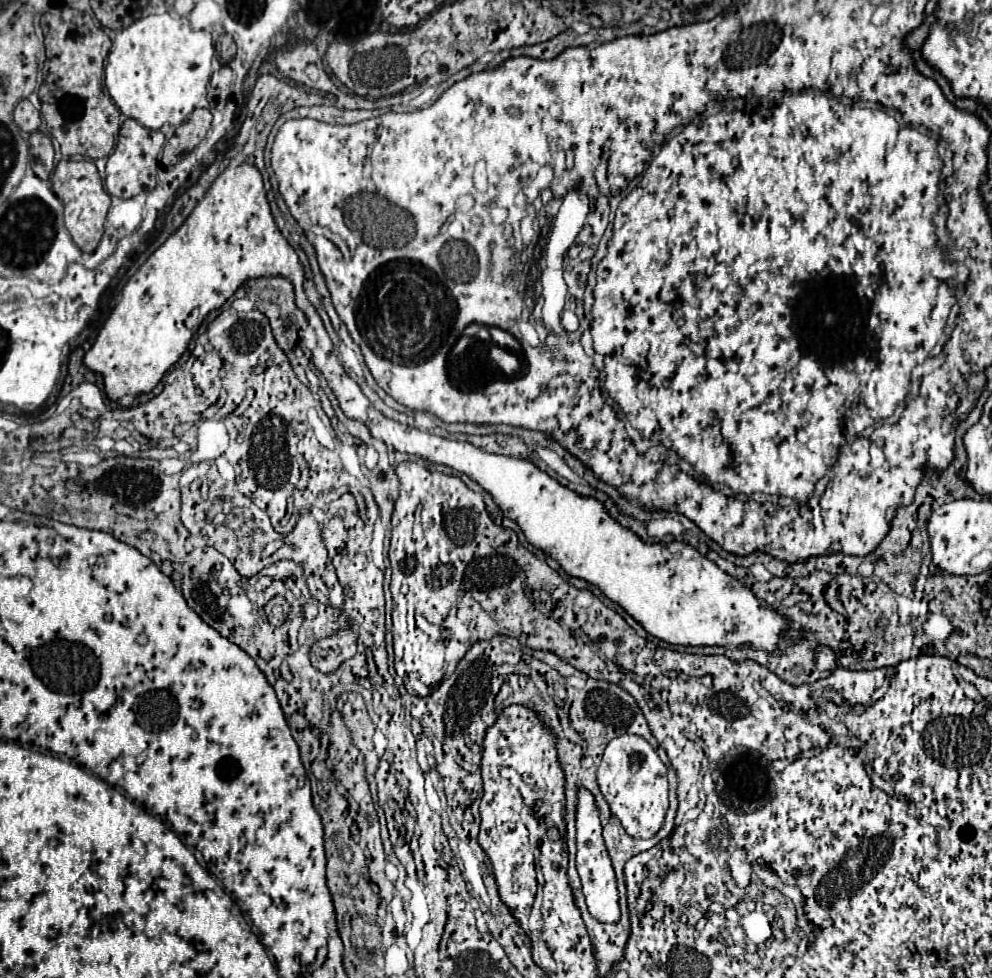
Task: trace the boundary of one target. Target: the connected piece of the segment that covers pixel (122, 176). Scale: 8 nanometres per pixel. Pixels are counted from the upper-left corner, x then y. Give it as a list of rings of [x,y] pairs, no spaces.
[[[126,119],[120,127],[120,137],[116,149],[110,153],[106,163],[106,189],[110,195],[116,197],[134,197],[142,191],[152,191],[156,187],[156,167],[158,167],[158,153],[164,145],[164,133],[152,131],[142,127],[134,119]]]

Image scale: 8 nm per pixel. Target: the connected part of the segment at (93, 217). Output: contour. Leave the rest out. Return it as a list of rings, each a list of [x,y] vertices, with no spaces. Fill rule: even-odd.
[[[92,159],[60,161],[52,175],[52,191],[64,203],[64,223],[66,223],[66,229],[70,231],[74,243],[84,253],[92,253],[102,239],[104,221],[106,221],[108,207],[110,207],[110,195],[106,193],[104,185],[102,185],[102,179],[100,179],[100,173],[98,173],[94,161]]]

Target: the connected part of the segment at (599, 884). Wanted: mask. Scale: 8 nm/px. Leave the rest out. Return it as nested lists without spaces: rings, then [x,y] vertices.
[[[578,787],[578,803],[576,803],[576,869],[582,883],[582,893],[586,899],[586,907],[590,915],[602,923],[616,923],[620,919],[620,905],[618,905],[618,889],[616,877],[612,869],[610,855],[606,851],[602,839],[602,825],[598,817],[598,807],[594,797],[588,789]]]

